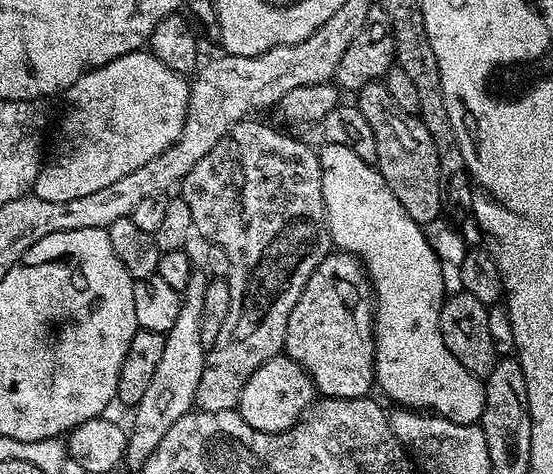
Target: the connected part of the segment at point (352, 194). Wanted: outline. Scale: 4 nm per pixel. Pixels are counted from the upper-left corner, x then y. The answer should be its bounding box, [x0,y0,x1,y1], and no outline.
[318,144,486,424]

